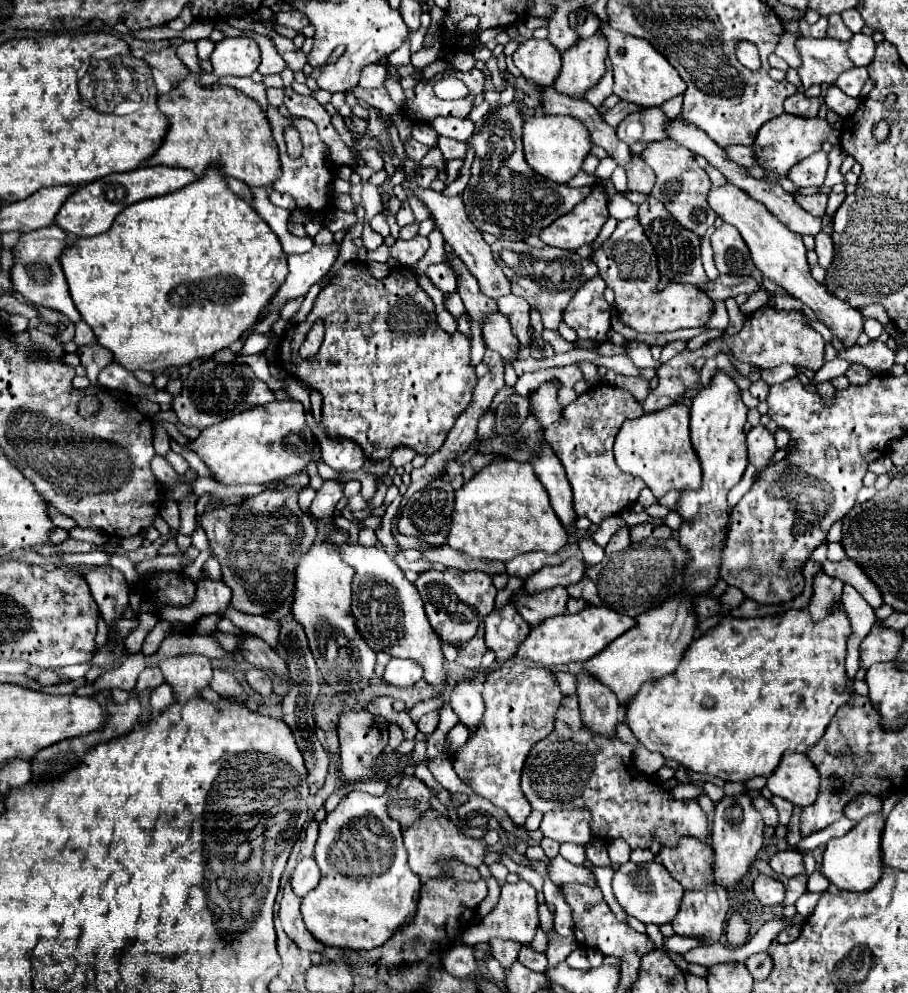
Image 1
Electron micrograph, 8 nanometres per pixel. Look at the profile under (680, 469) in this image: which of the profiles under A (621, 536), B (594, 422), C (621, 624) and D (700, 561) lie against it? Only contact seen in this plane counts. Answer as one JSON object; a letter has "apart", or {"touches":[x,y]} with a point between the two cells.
{"A":"apart","B":{"touches":[614,454]},"C":"apart","D":{"touches":[696,453]}}

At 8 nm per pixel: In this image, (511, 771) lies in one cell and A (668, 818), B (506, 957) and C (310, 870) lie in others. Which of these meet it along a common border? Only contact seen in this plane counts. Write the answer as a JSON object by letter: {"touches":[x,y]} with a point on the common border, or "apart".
{"A":{"touches":[530,750]},"B":"apart","C":"apart"}

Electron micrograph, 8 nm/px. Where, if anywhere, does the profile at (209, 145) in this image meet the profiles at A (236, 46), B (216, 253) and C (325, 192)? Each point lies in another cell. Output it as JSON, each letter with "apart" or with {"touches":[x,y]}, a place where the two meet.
{"A":{"touches":[204,85]},"B":{"touches":[216,169]},"C":{"touches":[277,149]}}

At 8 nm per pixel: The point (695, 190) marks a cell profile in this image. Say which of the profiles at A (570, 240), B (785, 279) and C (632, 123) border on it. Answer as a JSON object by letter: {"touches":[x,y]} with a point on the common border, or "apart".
{"A":"apart","B":{"touches":[708,203]},"C":{"touches":[657,140]}}

